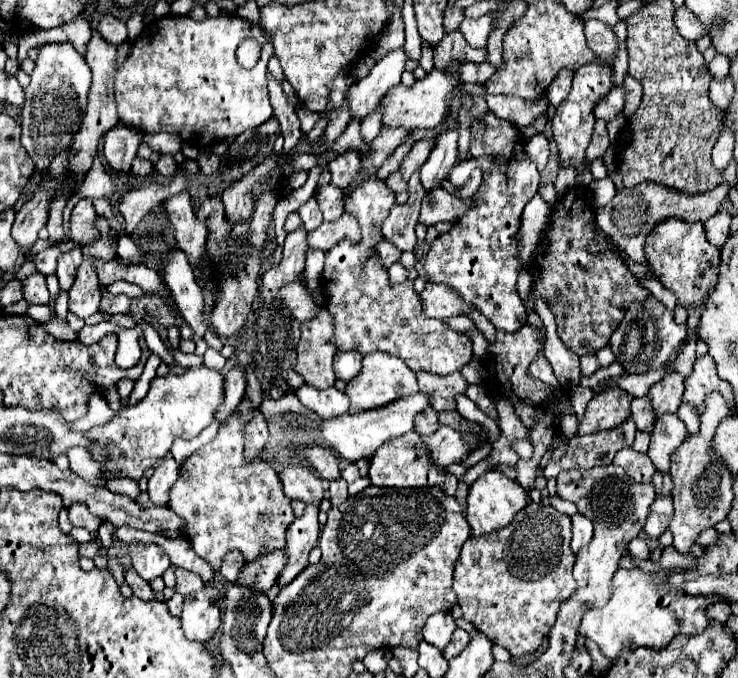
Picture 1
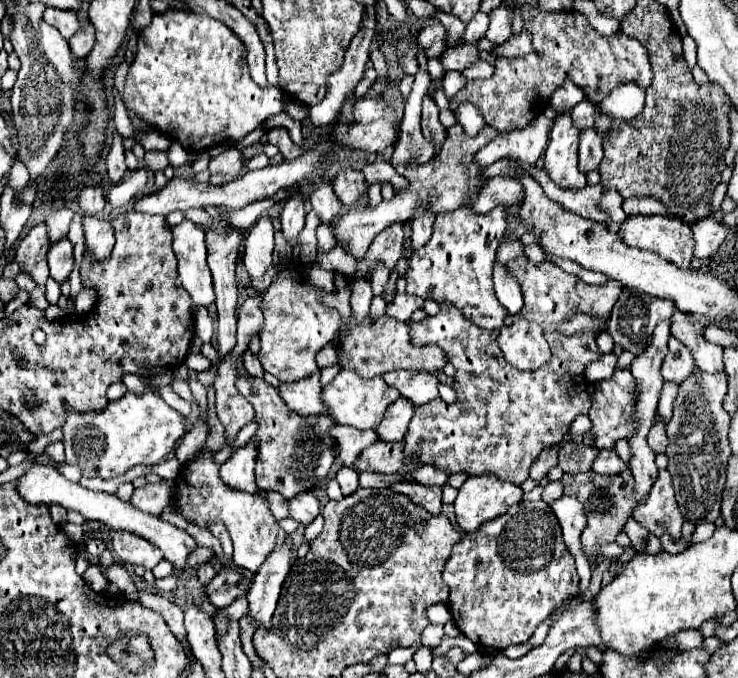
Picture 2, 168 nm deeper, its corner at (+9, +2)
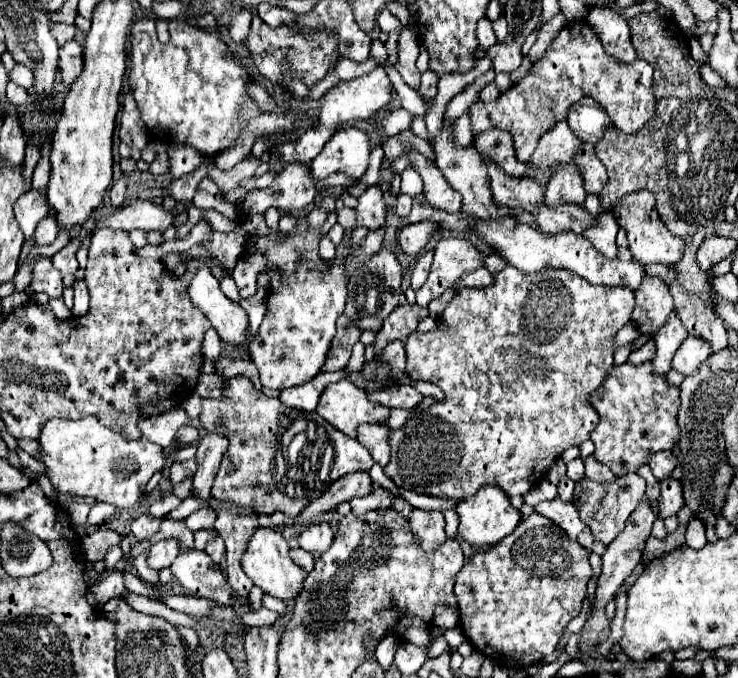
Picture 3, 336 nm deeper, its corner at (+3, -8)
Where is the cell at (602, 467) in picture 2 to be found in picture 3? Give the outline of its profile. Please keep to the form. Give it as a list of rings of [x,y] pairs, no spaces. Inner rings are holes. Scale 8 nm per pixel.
[[[588,456],[582,462],[584,462],[584,468],[586,468],[586,476],[588,478],[592,478],[596,482],[612,482],[614,480],[612,470],[606,464],[598,462],[594,456]]]

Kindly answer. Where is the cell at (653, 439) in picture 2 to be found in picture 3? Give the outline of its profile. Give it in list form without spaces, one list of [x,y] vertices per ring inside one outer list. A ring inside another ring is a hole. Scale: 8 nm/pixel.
[[[670,450],[658,452],[658,454],[652,456],[650,462],[648,462],[648,466],[650,466],[650,470],[652,470],[652,474],[656,476],[658,482],[670,478],[672,472],[674,472],[674,468],[676,468],[676,464],[678,464],[678,460],[674,458],[674,454],[672,454]]]

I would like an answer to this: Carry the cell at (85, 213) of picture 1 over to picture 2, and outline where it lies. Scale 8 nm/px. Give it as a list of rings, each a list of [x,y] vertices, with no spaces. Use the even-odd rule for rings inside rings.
[[[62,208],[58,212],[54,212],[52,216],[46,218],[46,226],[48,226],[48,234],[52,242],[60,242],[62,238],[68,236],[68,226],[72,222],[72,210],[70,208]]]

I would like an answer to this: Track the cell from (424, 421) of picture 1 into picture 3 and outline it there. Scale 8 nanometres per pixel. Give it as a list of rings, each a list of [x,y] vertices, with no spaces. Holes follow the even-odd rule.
[[[360,424],[360,428],[356,428],[356,440],[370,450],[374,462],[380,466],[386,466],[390,460],[388,432],[390,430],[380,424]]]

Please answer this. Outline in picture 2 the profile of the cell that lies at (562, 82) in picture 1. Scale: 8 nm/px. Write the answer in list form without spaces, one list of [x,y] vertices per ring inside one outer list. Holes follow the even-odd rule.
[[[566,80],[560,88],[556,88],[556,92],[550,96],[548,104],[560,114],[562,110],[570,110],[576,106],[576,102],[582,102],[586,96],[584,92],[570,80]]]

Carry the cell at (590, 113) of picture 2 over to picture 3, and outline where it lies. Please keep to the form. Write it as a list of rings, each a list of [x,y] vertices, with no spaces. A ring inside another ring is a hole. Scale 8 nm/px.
[[[560,122],[556,124],[556,128],[552,128],[540,138],[536,152],[530,158],[532,166],[546,170],[558,164],[568,164],[580,144],[582,140],[576,140],[576,136],[572,136],[572,130],[568,128],[568,124]]]

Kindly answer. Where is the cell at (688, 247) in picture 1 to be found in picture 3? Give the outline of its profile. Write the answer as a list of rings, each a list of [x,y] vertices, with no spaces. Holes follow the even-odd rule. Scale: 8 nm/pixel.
[[[638,190],[634,194],[624,196],[624,200],[620,200],[616,204],[612,214],[616,216],[620,228],[626,230],[628,242],[630,242],[630,252],[636,262],[640,262],[640,264],[656,264],[656,262],[676,264],[676,262],[680,262],[680,256],[684,252],[684,242],[680,238],[672,236],[668,232],[668,228],[662,224],[662,220],[656,214],[656,208],[654,208],[654,196],[648,190]]]

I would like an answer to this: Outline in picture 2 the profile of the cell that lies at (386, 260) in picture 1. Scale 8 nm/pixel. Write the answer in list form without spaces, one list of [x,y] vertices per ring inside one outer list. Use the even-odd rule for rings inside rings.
[[[376,264],[376,270],[372,272],[372,278],[370,278],[372,282],[370,282],[372,286],[372,290],[374,290],[374,294],[380,294],[382,290],[384,290],[384,286],[388,284],[388,280],[390,280],[390,274],[388,274],[388,268],[384,266],[384,264]]]

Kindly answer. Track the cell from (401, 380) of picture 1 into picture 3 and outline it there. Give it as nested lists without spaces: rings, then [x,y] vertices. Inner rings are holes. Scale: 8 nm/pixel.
[[[338,380],[330,384],[318,402],[316,412],[336,426],[346,436],[356,436],[356,428],[364,422],[384,422],[390,414],[388,408],[372,404],[366,398],[366,392],[356,388],[348,380]]]

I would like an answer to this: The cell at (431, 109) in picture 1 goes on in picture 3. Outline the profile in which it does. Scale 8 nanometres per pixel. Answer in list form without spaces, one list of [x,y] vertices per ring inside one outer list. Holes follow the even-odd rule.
[[[358,128],[338,130],[322,148],[322,152],[310,162],[310,172],[316,182],[330,174],[342,172],[354,178],[364,176],[368,170],[368,134]]]

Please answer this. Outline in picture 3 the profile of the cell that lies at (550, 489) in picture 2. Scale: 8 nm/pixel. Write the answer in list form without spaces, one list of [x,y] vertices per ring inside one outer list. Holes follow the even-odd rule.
[[[568,476],[560,478],[560,482],[558,482],[558,496],[560,496],[564,502],[570,502],[570,500],[572,500],[572,492],[574,492],[574,482],[572,482]]]

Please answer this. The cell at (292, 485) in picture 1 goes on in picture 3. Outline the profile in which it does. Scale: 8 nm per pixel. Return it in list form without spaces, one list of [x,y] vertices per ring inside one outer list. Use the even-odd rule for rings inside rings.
[[[328,524],[306,526],[298,538],[300,548],[310,554],[324,554],[332,546],[332,540],[334,540],[334,532],[330,530]]]

